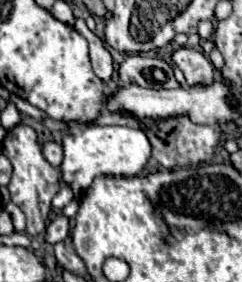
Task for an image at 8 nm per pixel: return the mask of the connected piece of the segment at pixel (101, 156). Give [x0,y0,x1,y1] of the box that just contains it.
[60,126,152,198]

